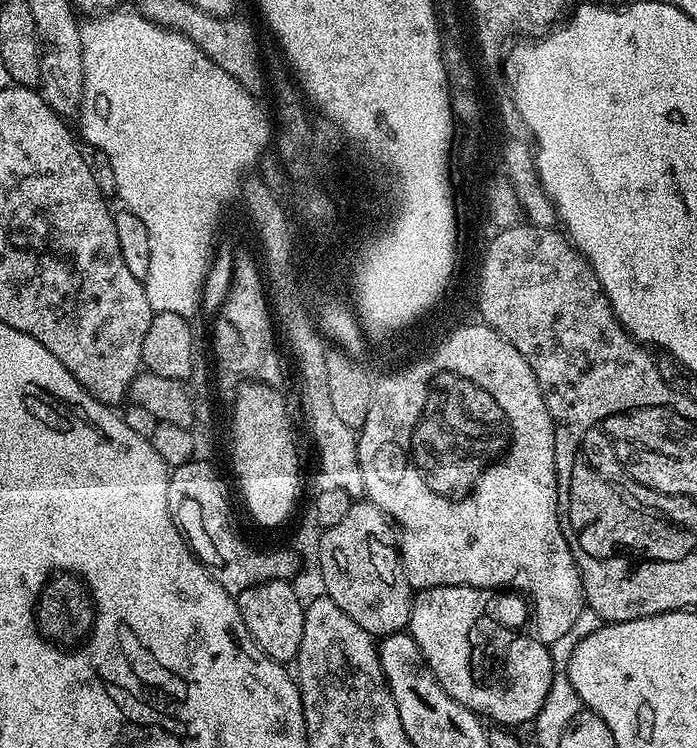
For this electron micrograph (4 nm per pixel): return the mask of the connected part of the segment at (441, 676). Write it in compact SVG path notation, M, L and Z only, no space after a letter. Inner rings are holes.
M438 586L424 588L412 597L412 613L408 619L407 631L420 647L424 661L438 678L442 690L450 694L462 706L476 713L481 718L489 716L500 726L524 724L536 719L547 701L547 692L552 686L552 656L549 645L536 639L535 635L523 636L496 620L520 620L524 612L515 600L515 595L507 596L504 590L489 590L486 588L471 588L462 586Z

